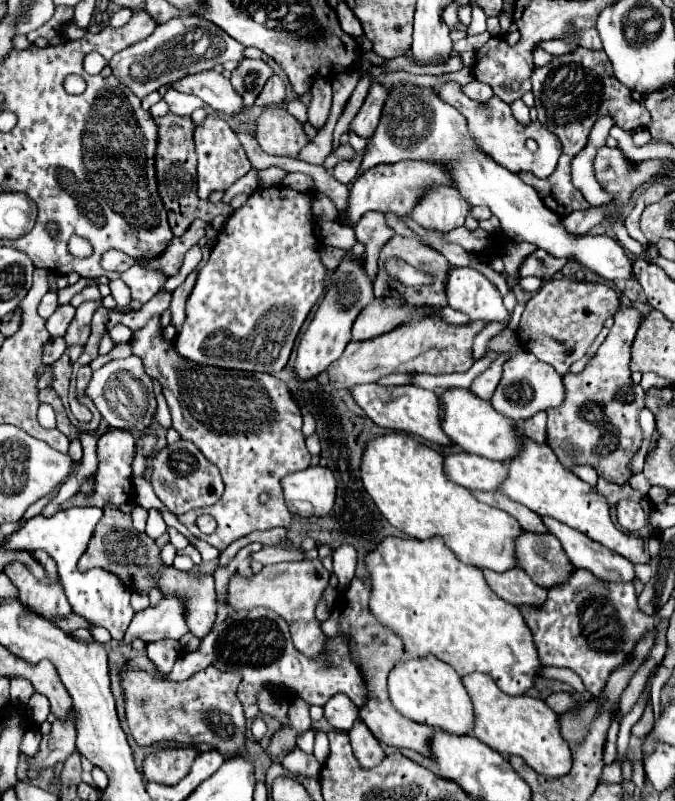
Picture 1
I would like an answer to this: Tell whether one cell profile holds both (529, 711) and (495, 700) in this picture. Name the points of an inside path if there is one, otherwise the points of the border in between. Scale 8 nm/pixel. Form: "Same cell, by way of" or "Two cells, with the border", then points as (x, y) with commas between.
Same cell, by way of (505, 717)

